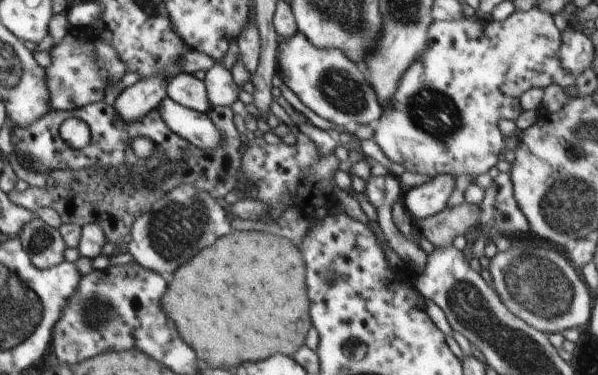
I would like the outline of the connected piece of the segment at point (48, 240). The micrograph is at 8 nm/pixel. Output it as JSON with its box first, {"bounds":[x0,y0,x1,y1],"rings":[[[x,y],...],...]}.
{"bounds":[21,217,68,270],"rings":[[[39,217],[25,224],[21,241],[25,253],[37,269],[49,270],[66,261],[65,252],[68,245],[61,232],[47,225]]]}

